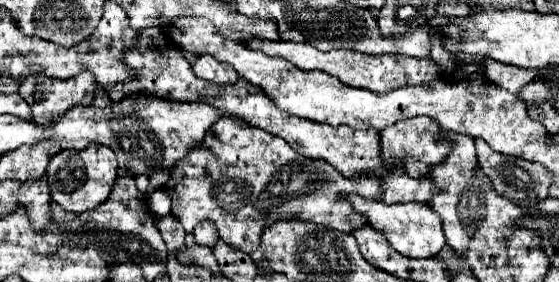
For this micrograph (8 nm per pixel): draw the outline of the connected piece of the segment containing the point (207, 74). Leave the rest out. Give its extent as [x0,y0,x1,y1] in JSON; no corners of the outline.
[193,56,239,84]

